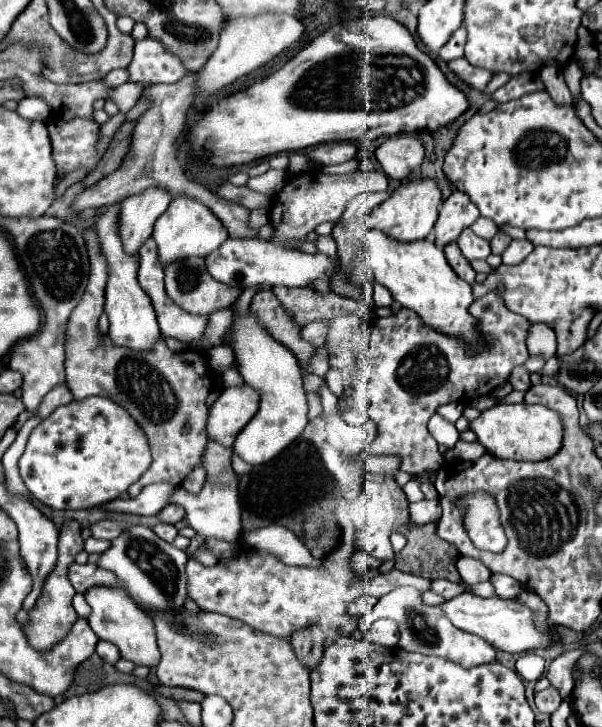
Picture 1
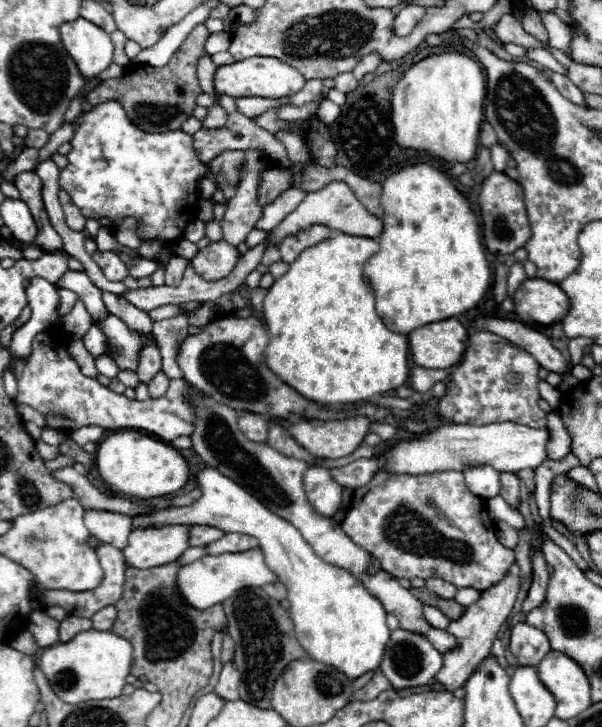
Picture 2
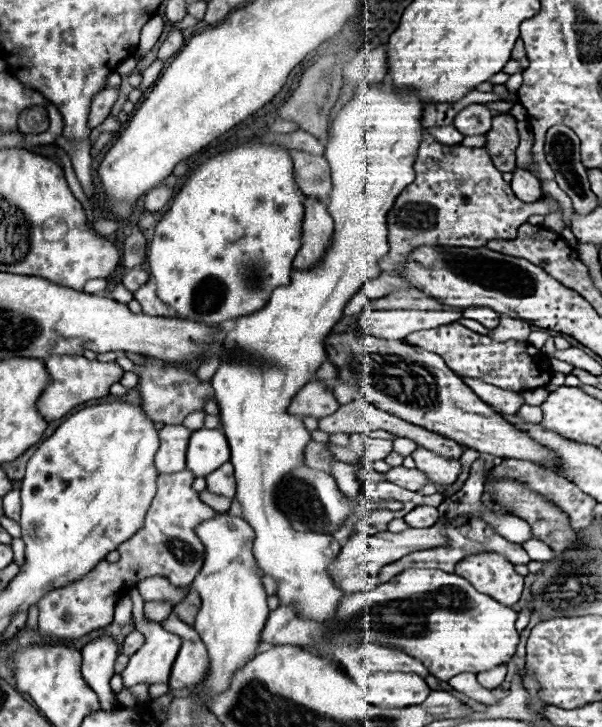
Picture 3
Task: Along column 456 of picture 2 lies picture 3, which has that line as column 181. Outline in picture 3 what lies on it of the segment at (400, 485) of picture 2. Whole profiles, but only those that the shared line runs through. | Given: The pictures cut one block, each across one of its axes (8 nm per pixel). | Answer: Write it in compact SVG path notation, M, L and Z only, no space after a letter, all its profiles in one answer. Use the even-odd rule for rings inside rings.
M188 470L158 476L158 494L146 514L144 526L120 544L120 560L116 564L100 562L82 580L48 592L40 602L40 634L46 640L76 640L94 628L108 626L114 618L114 606L126 584L138 584L150 576L164 576L174 586L190 586L202 570L206 556L204 544L196 536L196 526L218 512L206 506L192 490L192 474Z

